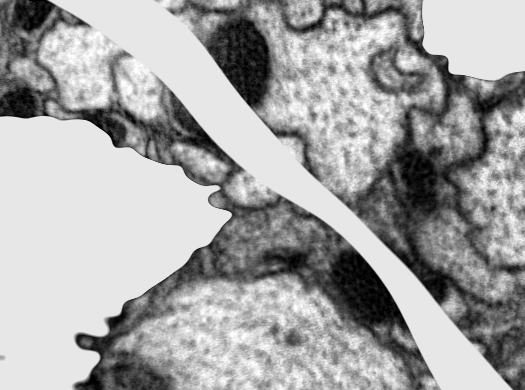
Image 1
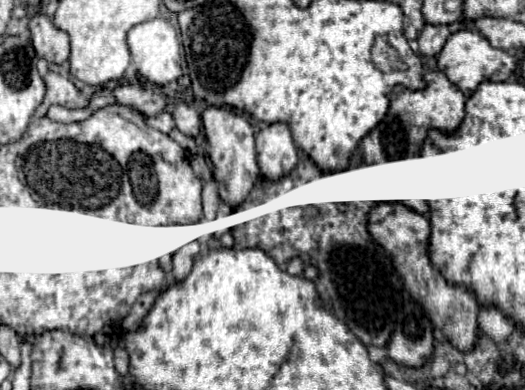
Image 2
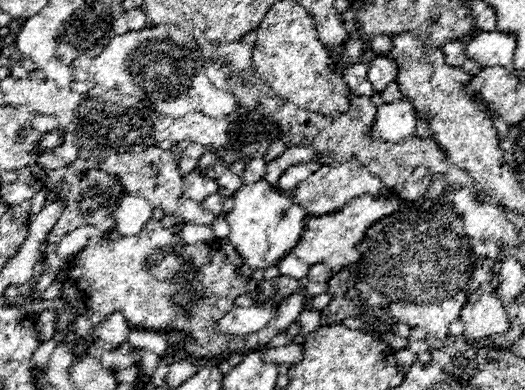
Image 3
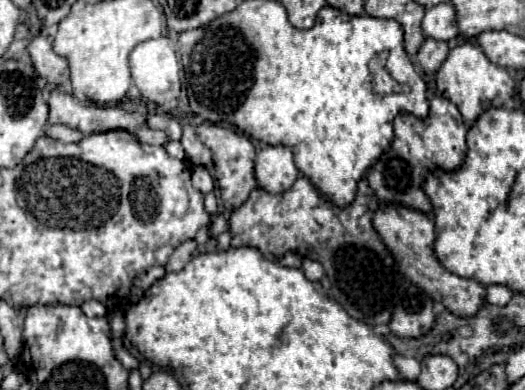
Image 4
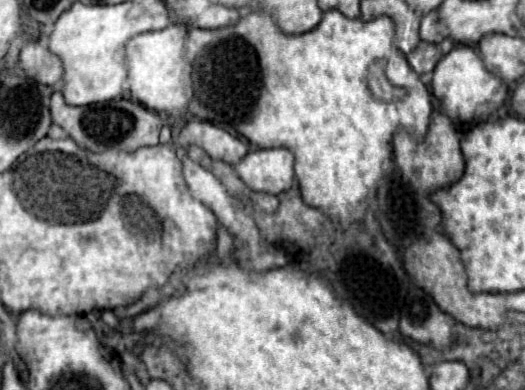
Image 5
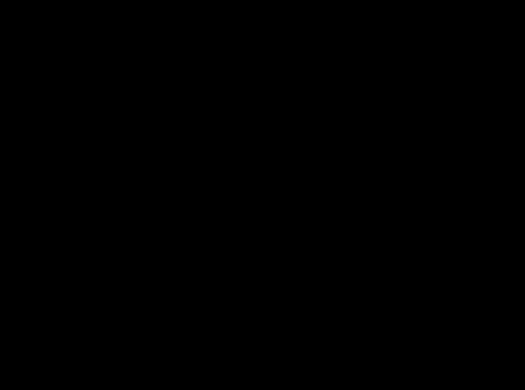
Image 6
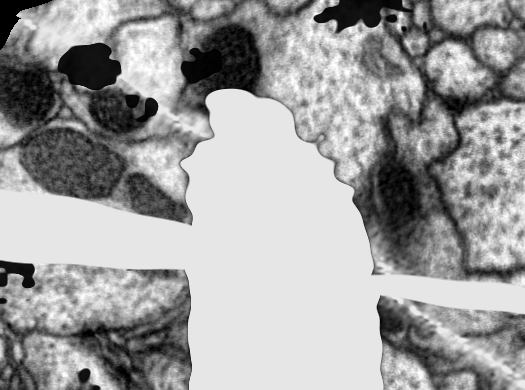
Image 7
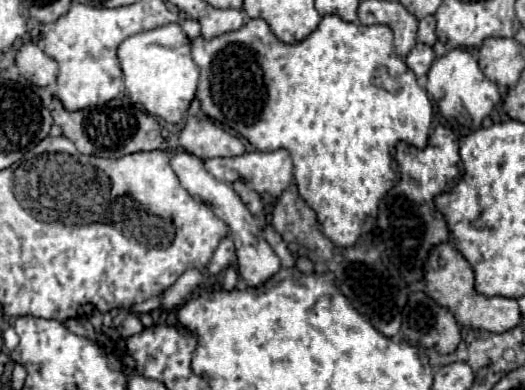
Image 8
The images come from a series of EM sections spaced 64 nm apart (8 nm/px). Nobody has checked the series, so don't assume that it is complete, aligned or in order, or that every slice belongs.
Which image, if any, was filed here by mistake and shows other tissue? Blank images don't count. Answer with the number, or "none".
3

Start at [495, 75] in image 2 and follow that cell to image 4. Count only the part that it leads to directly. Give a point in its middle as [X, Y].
[474, 85]

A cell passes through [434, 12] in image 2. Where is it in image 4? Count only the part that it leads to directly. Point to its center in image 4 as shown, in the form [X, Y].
[439, 23]

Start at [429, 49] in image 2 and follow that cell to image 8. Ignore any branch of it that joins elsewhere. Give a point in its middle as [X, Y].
[422, 57]

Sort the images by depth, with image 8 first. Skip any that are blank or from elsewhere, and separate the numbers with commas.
8, 7, 5, 1, 4, 2

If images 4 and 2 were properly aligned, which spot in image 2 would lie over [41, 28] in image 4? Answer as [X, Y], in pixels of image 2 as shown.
[39, 7]

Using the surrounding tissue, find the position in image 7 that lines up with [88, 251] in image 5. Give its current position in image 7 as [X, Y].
[93, 281]

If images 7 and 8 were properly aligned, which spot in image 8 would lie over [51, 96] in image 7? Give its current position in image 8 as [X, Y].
[41, 113]

